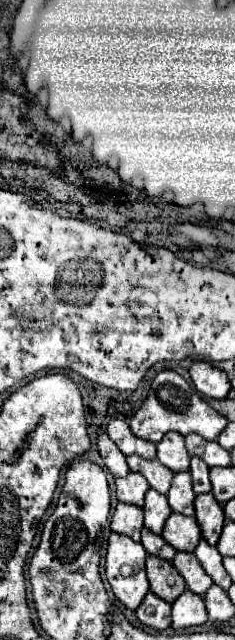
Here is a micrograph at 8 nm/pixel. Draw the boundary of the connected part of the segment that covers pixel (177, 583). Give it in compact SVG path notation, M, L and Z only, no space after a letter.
M147 556L147 576L151 592L167 602L175 602L175 598L187 588L183 576L175 570L175 566L157 556Z

